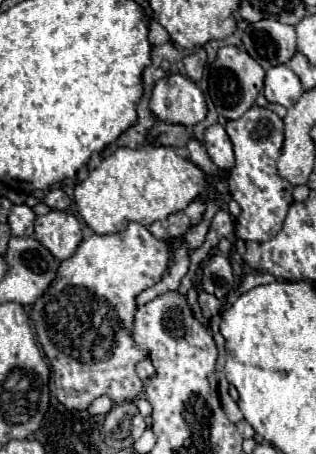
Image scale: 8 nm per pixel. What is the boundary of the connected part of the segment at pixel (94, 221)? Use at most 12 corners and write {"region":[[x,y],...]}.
{"region":[[118,147],[74,189],[98,235],[150,227],[204,191],[170,147]]}

